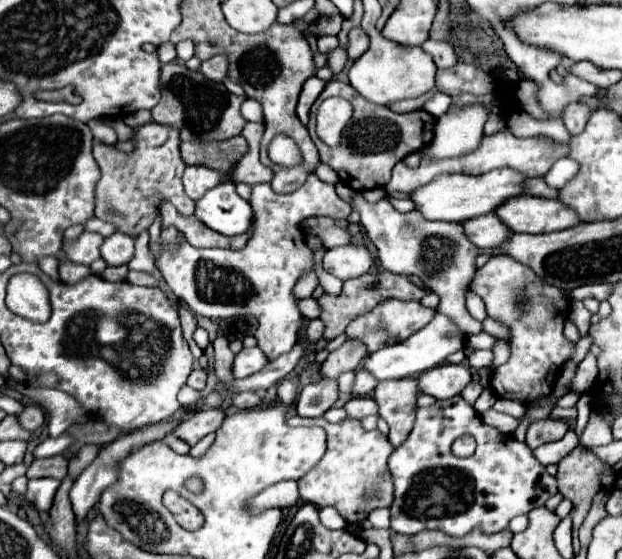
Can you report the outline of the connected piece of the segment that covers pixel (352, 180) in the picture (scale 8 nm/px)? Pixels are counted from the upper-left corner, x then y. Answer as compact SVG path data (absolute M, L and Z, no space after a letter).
M362 95L350 97L348 101L354 107L354 115L350 123L346 125L342 133L342 141L338 147L328 147L324 141L314 133L316 131L316 109L326 97L318 97L316 103L312 105L310 111L310 123L308 131L310 137L314 137L314 143L320 151L320 161L330 165L338 175L340 181L354 191L364 191L364 189L374 189L374 187L386 187L390 181L390 171L392 167L404 159L408 153L414 153L428 145L434 137L434 117L428 115L426 111L412 111L412 113L392 113L388 107L374 105Z

